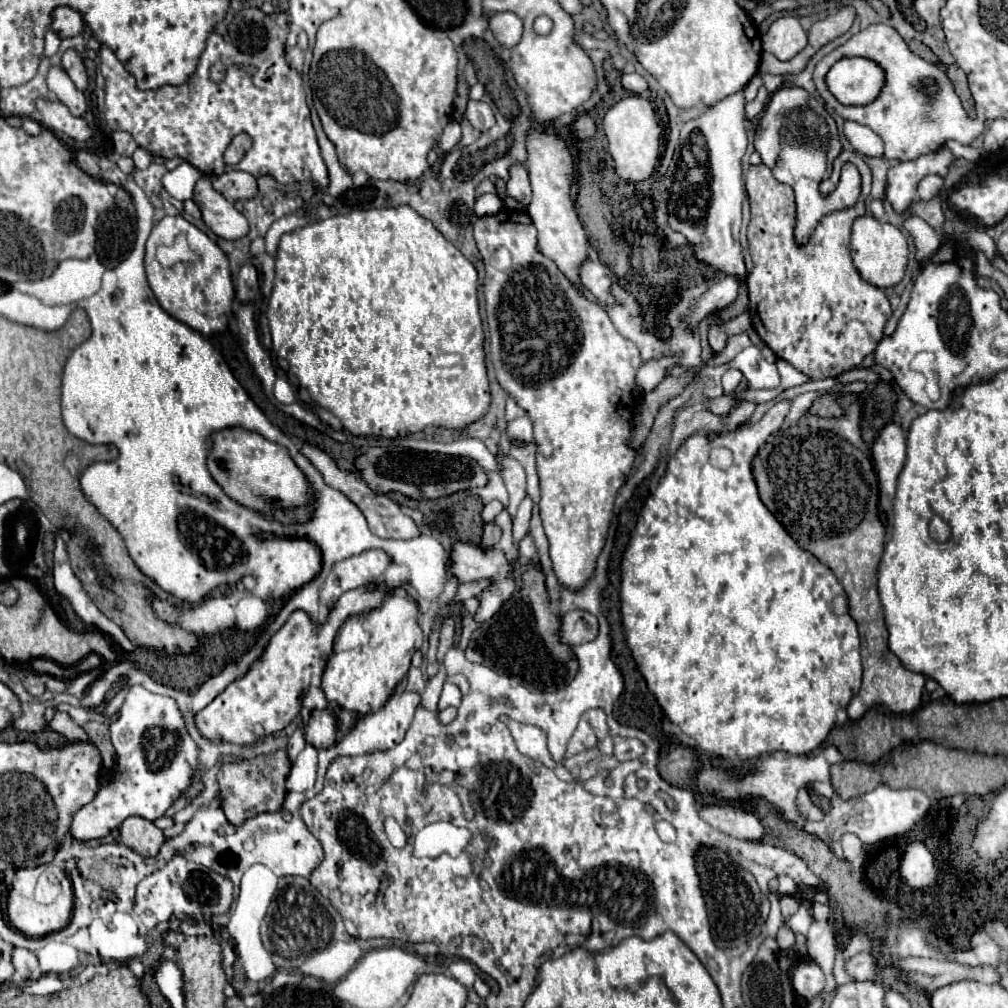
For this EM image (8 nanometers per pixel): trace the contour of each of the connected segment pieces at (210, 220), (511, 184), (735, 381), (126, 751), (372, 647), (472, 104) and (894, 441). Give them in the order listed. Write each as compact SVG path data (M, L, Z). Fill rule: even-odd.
M200 179L194 187L194 203L202 211L206 227L224 239L240 239L248 233L248 221L242 213L236 211L228 199L218 193L208 179Z
M514 163L510 165L510 177L506 181L506 191L510 197L522 201L522 203L530 203L532 193L530 193L530 181L528 181L528 173L524 169L522 163Z
M728 369L728 371L724 373L724 377L722 377L724 393L732 393L732 391L740 385L740 381L742 381L742 375L738 375L738 371L734 371L734 369Z
M134 685L128 691L118 719L114 719L110 725L110 733L112 745L116 749L116 771L112 773L108 785L98 789L94 801L74 813L70 835L80 841L110 835L112 829L120 827L120 823L132 815L150 821L162 817L170 805L190 787L192 775L198 767L198 745L186 729L186 721L178 703L172 697L152 693L142 685ZM150 727L160 727L166 731L166 737L170 735L170 739L174 739L170 741L172 745L160 753L160 761L156 763L148 763L144 749L146 731Z
M404 593L388 597L380 609L374 609L364 617L362 625L370 635L370 643L362 649L334 653L322 675L322 691L330 707L368 715L386 703L398 681L408 673L410 659L422 645L422 629L418 625L418 605Z
M468 101L466 119L472 123L472 127L476 127L480 131L486 131L496 123L492 109L484 101Z
M892 421L882 427L872 445L872 461L880 481L880 505L884 511L890 511L896 479L906 461L906 433L900 423Z

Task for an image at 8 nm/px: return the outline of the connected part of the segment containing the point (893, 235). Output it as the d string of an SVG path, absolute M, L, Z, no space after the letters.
M862 215L852 225L850 249L852 249L854 267L858 269L860 277L864 281L868 281L870 285L886 289L886 287L894 287L896 283L902 281L906 261L908 261L908 243L898 227L894 227L890 223L882 223L872 215Z

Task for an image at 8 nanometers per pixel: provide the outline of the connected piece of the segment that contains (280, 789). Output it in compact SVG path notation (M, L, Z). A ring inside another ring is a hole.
M276 751L270 755L258 755L242 763L222 765L218 771L220 783L220 805L226 819L232 825L242 825L246 819L264 813L264 811L278 811L286 799L286 777L290 771L290 759L286 751Z

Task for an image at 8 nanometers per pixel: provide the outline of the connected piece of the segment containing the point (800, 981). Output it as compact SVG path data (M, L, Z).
M806 959L806 961L796 965L794 975L792 975L792 983L794 983L796 993L810 1001L824 987L824 973L822 973L822 969L814 961Z

